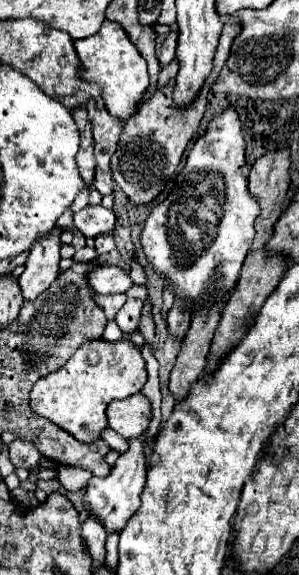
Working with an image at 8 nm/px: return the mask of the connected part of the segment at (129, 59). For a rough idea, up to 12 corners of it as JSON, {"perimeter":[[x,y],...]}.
{"perimeter":[[118,22],[74,40],[80,78],[130,118],[148,88],[146,62]]}

